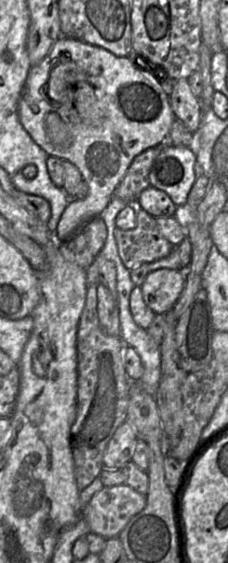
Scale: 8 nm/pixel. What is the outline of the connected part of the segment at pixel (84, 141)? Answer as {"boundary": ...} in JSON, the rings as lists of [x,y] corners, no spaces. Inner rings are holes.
{"boundary":[[[61,36],[53,44],[48,55],[39,64],[31,66],[19,100],[18,115],[20,123],[34,142],[49,156],[74,164],[89,187],[85,198],[68,203],[55,233],[57,242],[66,241],[86,222],[101,215],[114,196],[134,158],[149,148],[167,142],[171,125],[175,120],[170,105],[170,96],[163,91],[161,85],[155,79],[139,70],[129,56],[118,57],[102,47],[64,36]],[[69,60],[73,61],[85,75],[85,81],[78,83],[81,92],[84,93],[84,103],[104,101],[104,111],[107,119],[102,126],[88,126],[81,119],[71,102],[70,104],[60,105],[49,97],[47,82],[51,71],[59,62]]]}

